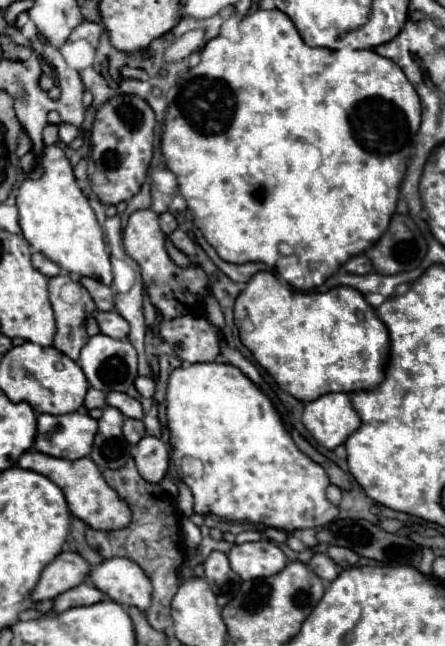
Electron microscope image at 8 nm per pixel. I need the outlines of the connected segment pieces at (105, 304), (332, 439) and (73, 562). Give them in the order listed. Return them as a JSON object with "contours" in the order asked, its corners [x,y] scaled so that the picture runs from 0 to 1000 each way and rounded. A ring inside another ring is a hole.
{"contours":[[[[180,430],[180,440],[202,452],[207,464],[216,467],[216,477],[225,483],[247,483],[256,480],[256,452],[247,443],[229,440],[216,430]]],[[[728,610],[683,632],[679,656],[737,697],[773,687],[778,678],[809,663],[809,644],[787,625],[778,610]]],[[[139,854],[108,873],[72,916],[81,932],[126,926],[130,920],[184,904],[198,895],[202,873],[175,854]]]]}

